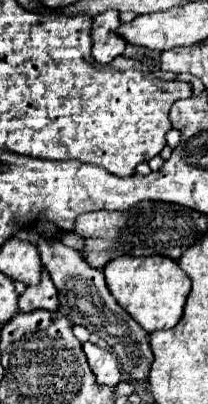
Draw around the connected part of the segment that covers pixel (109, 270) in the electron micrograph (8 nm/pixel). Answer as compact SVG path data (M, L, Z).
M121 255L109 261L103 267L105 281L117 303L135 317L135 321L147 331L153 333L157 329L175 327L183 315L183 305L191 291L191 279L183 273L177 261L161 255L151 257L129 257Z

